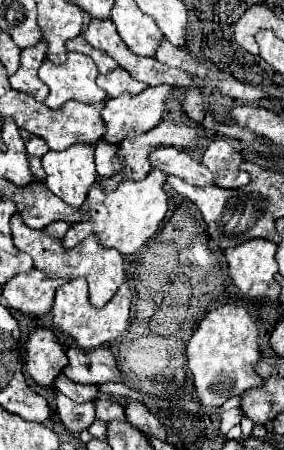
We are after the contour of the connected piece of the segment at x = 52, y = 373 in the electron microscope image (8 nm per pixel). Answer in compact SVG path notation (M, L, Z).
M35 328L27 342L27 372L39 386L53 386L55 378L67 366L67 356L55 334L45 328Z

